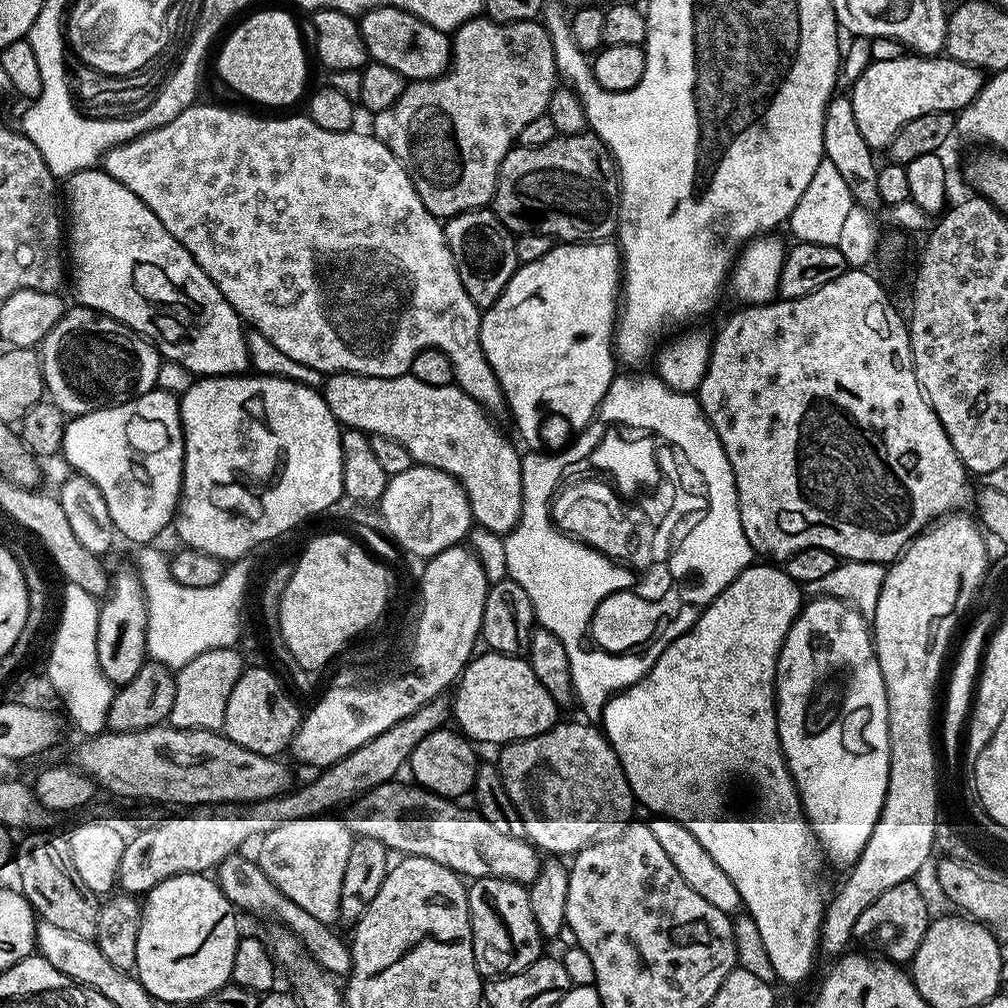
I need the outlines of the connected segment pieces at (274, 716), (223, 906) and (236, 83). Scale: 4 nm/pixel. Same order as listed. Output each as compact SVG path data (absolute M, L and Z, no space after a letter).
M245 667L244 673L230 690L230 702L226 702L226 718L223 735L254 754L279 757L280 751L292 743L302 719L302 708L292 701L292 696L280 685L280 680L268 668Z
M178 874L174 878L166 878L166 882L158 882L158 886L146 893L142 904L138 958L134 969L136 979L140 980L155 1001L164 1006L207 1000L232 979L234 950L242 939L242 932L236 929L236 915L237 909L211 875Z
M268 8L265 12L245 15L240 25L229 34L220 48L220 57L216 60L216 72L237 92L256 104L269 104L272 108L284 108L292 104L300 95L303 97L304 83L308 80L308 60L304 57L304 44L300 41L300 28L288 12L280 8Z

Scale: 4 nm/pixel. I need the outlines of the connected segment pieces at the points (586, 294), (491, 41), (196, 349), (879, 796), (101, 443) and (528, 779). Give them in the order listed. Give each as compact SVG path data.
M597 240L595 242L560 242L557 243L548 253L537 261L521 263L516 269L516 273L506 282L502 294L491 308L483 309L480 318L480 341L482 342L482 354L486 354L486 362L490 364L490 370L498 378L498 382L504 391L504 402L507 411L512 411L512 420L516 423L516 428L520 431L522 439L528 443L527 447L532 450L543 450L551 454L559 452L565 447L564 428L556 424L552 432L544 433L544 428L540 423L547 416L561 416L573 430L585 428L596 415L596 408L602 402L606 390L610 386L613 376L618 372L618 361L614 355L614 333L616 331L616 321L618 319L618 297L622 292L622 253L615 243L608 240Z
M481 14L455 29L454 35L451 37L451 42L452 62L449 64L447 72L443 72L440 76L436 76L432 80L411 81L405 87L402 98L398 98L398 102L394 102L394 106L375 113L371 117L373 128L371 128L371 131L374 133L376 139L381 140L400 159L400 163L404 165L405 170L408 172L408 177L412 179L414 190L418 190L418 198L422 198L422 206L426 206L426 210L430 215L437 218L457 216L475 208L488 208L493 203L496 194L498 170L502 166L506 154L517 143L522 126L526 126L526 122L534 122L534 118L547 113L548 103L550 102L552 93L558 87L556 45L552 43L552 33L544 27L539 19L500 24L497 20L489 20L487 15Z
M99 167L83 168L73 176L67 177L68 184L68 212L66 208L66 256L70 261L70 276L76 279L76 300L75 303L82 308L92 308L102 316L109 316L126 326L130 326L134 331L140 333L145 340L152 341L157 352L165 361L180 363L186 370L192 372L197 377L206 376L239 376L247 373L250 368L250 361L247 350L246 328L242 323L239 314L226 302L226 298L214 286L211 278L203 272L194 262L194 258L179 244L173 236L162 226L162 222L142 201L130 191L122 182L118 182L111 174L101 170Z
M821 595L801 607L796 621L790 626L784 644L780 647L780 657L776 663L776 725L780 748L784 752L784 760L796 783L796 791L800 793L800 804L804 808L804 817L812 828L816 839L827 859L836 864L851 866L862 854L870 834L874 834L874 826L878 822L878 814L884 805L888 789L888 771L890 770L890 738L888 737L888 707L886 706L886 686L882 682L882 670L878 666L876 648L872 645L872 634L869 621L861 612L857 612L842 600L832 596Z
M153 390L135 396L133 400L127 400L121 404L109 404L107 408L99 408L93 412L88 412L85 416L74 416L69 419L64 435L64 447L62 456L68 459L68 464L72 467L73 473L90 478L98 490L102 490L102 498L106 498L106 510L110 510L112 527L117 533L120 532L128 540L133 540L136 546L148 546L153 543L152 540L164 527L173 523L176 514L176 505L180 503L180 487L182 486L182 474L184 473L184 431L180 425L180 401L170 392Z
M557 722L549 732L543 732L534 738L516 740L499 749L500 776L510 794L510 802L514 802L518 814L522 814L524 836L535 844L541 853L555 854L560 858L587 848L603 833L600 831L604 828L604 822L626 818L633 806L636 806L629 780L603 731L591 723L583 723Z

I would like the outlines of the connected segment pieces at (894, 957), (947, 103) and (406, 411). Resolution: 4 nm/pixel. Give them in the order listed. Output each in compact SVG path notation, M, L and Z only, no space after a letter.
M909 882L893 886L881 894L858 914L858 922L854 922L853 941L858 945L865 944L869 953L877 957L891 960L893 964L907 965L922 946L922 938L926 938L926 930L930 923L928 916L928 900L920 893L919 883Z
M903 54L894 61L873 60L868 64L857 80L851 81L850 99L862 138L866 138L873 150L884 150L906 122L914 122L914 118L922 118L922 114L959 113L960 109L974 102L985 81L981 69L953 60L947 54Z
M334 372L325 379L322 395L326 406L334 414L336 421L345 429L357 428L372 436L394 438L410 450L416 464L437 468L454 477L466 490L472 507L473 521L480 528L491 532L507 534L514 527L522 510L522 470L521 453L500 433L493 417L470 394L466 394L455 383L446 386L426 386L411 374L394 378L360 376L356 372Z

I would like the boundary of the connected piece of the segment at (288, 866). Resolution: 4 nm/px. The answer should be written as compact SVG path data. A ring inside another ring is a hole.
M336 814L294 818L259 837L260 849L254 853L254 859L266 878L270 878L294 906L302 906L302 910L318 918L318 922L335 925L340 920L342 878L346 875L353 839L352 829Z

